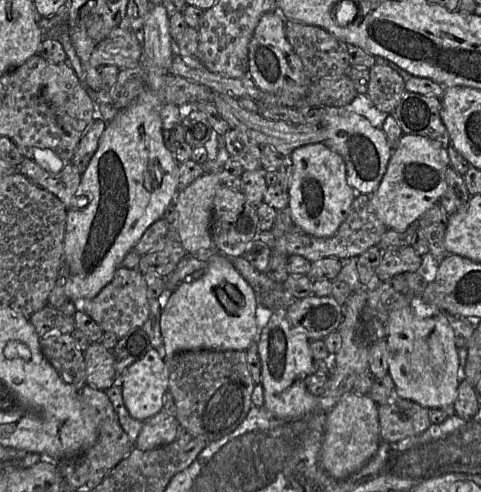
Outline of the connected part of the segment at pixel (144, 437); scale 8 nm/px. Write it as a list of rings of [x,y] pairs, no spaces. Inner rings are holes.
[[[160,412],[146,421],[136,439],[136,448],[149,451],[177,440],[180,425],[174,415]]]

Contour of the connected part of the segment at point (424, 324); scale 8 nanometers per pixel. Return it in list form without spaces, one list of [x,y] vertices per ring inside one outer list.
[[[411,306],[391,312],[385,336],[388,347],[388,374],[394,389],[404,399],[428,408],[450,410],[458,395],[459,357],[454,333],[444,315],[417,317]]]

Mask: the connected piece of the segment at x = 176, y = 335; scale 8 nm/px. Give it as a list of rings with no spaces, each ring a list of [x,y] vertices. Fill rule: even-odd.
[[[221,253],[214,254],[207,265],[207,272],[200,279],[182,282],[172,292],[160,317],[164,358],[171,358],[183,351],[246,351],[257,333],[257,298],[252,287],[234,267],[232,259]]]

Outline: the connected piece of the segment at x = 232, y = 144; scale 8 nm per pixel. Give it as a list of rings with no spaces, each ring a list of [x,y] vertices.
[[[230,129],[223,135],[231,159],[238,161],[245,171],[262,170],[261,149],[247,133]]]

